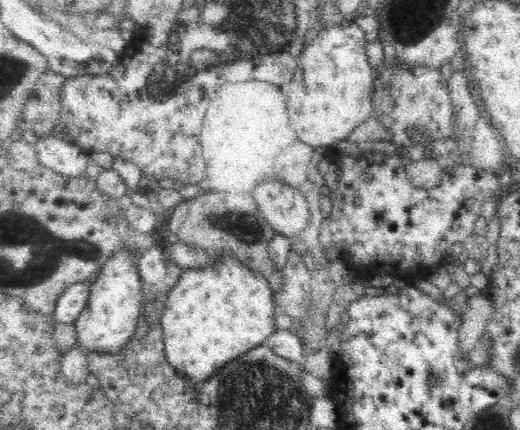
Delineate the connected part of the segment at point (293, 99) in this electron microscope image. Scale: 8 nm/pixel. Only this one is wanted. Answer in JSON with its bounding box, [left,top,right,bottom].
[282,18,375,153]

